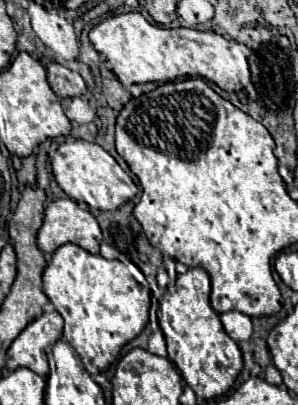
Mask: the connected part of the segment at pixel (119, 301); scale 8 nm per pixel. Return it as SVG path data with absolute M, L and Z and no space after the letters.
M65 243L53 253L53 261L43 271L43 291L63 317L64 327L61 340L71 343L81 357L89 357L89 361L99 371L107 369L119 357L121 349L131 339L135 339L149 321L151 291L139 285L121 261L103 259L101 255L87 253L85 249L73 243Z

